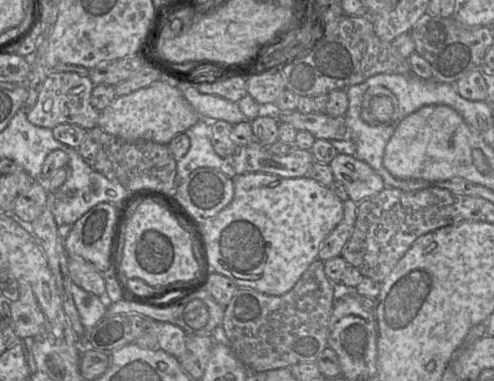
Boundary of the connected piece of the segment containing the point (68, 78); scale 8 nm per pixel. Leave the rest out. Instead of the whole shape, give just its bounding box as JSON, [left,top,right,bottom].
[26,72,99,130]

